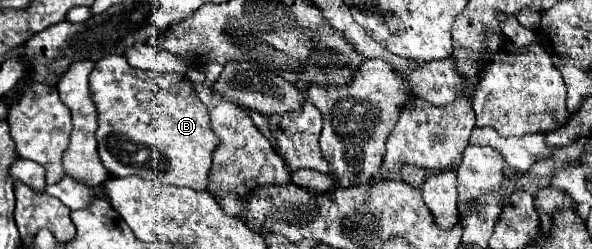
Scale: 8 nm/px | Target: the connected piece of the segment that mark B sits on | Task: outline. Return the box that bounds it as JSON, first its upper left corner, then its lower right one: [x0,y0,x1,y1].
[89,55,219,191]

